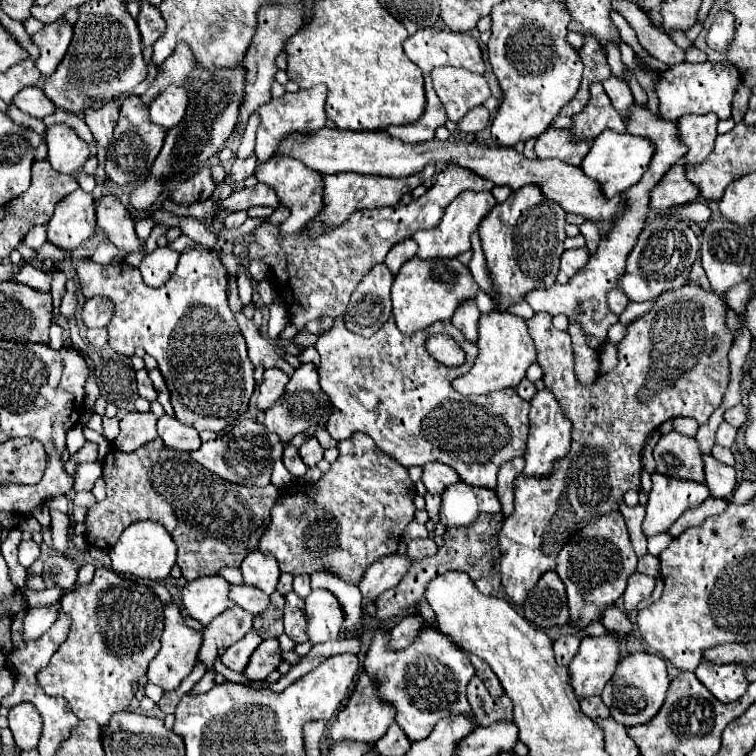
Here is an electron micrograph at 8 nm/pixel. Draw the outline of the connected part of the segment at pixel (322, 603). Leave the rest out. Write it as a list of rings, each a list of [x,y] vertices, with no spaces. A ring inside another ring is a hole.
[[[314,589],[306,597],[306,621],[308,621],[308,637],[312,643],[324,643],[328,639],[336,639],[340,627],[344,623],[344,611],[340,603],[330,591]]]

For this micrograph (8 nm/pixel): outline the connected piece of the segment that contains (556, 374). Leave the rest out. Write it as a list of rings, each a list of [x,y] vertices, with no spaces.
[[[688,283],[676,291],[660,295],[650,313],[634,319],[628,325],[624,339],[616,345],[618,365],[612,371],[598,375],[592,385],[582,385],[574,373],[574,349],[570,335],[566,331],[558,331],[548,313],[536,313],[528,321],[528,333],[538,351],[536,363],[544,371],[546,387],[556,395],[566,417],[572,421],[572,447],[564,459],[556,461],[552,475],[518,475],[514,483],[514,515],[504,519],[498,535],[502,585],[514,603],[522,605],[540,575],[556,567],[556,555],[576,531],[588,527],[600,519],[600,515],[618,511],[624,493],[640,489],[640,449],[652,429],[662,425],[666,419],[680,415],[694,417],[700,425],[706,425],[710,415],[720,407],[730,383],[728,351],[734,343],[734,335],[728,331],[724,315],[726,307],[722,299],[714,293],[702,291],[696,283]]]

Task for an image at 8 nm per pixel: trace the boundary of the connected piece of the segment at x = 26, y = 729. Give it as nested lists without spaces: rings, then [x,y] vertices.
[[[20,703],[10,709],[8,721],[10,721],[10,729],[16,745],[22,751],[36,749],[42,735],[42,727],[44,727],[40,713],[30,703]]]

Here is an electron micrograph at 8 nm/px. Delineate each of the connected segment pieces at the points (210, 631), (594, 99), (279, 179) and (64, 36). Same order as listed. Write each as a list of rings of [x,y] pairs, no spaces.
[[[230,607],[226,615],[218,615],[210,625],[204,629],[204,643],[200,647],[200,661],[206,663],[210,669],[216,657],[216,651],[224,645],[232,645],[242,639],[254,623],[254,615],[240,607]]]
[[[592,83],[590,87],[590,101],[588,105],[574,115],[574,137],[578,139],[594,139],[604,129],[614,129],[616,133],[626,131],[626,123],[622,121],[620,113],[612,107],[602,83]]]
[[[272,157],[268,163],[262,163],[260,167],[256,167],[256,177],[258,177],[260,183],[266,183],[276,191],[280,205],[290,209],[290,217],[280,225],[282,235],[288,235],[290,231],[298,231],[300,227],[306,227],[324,209],[324,199],[322,199],[324,181],[322,181],[322,175],[318,171],[312,171],[312,169],[304,167],[304,163],[300,163],[296,159]]]
[[[58,19],[56,23],[44,25],[42,31],[32,35],[32,41],[40,47],[40,57],[36,61],[36,67],[44,77],[48,77],[56,71],[60,59],[64,59],[68,51],[68,45],[72,41],[72,27],[64,19]]]

